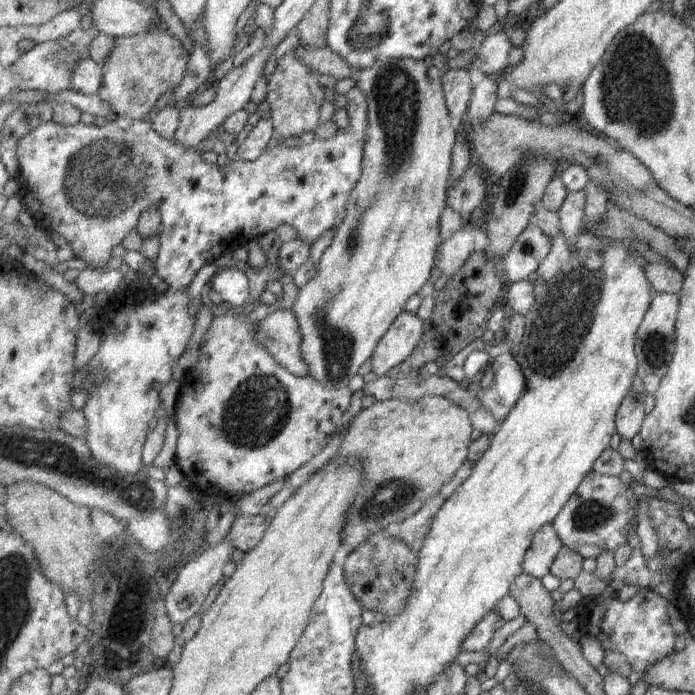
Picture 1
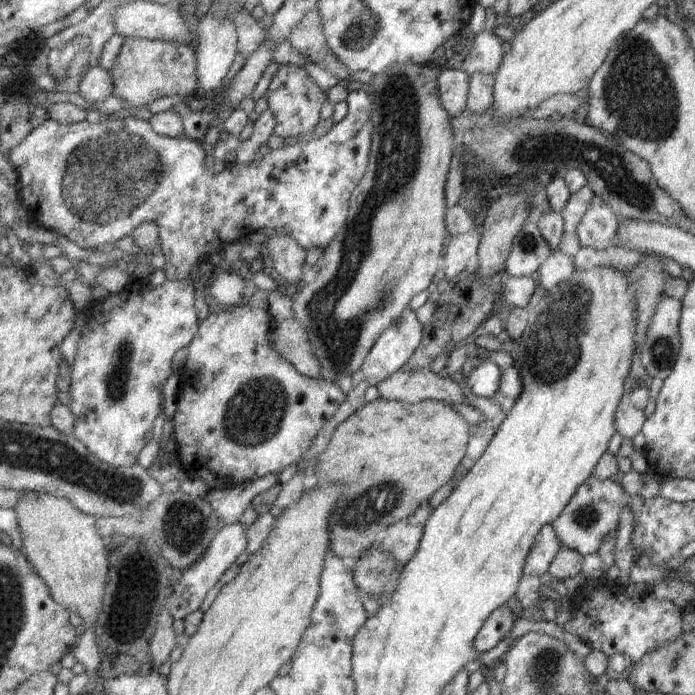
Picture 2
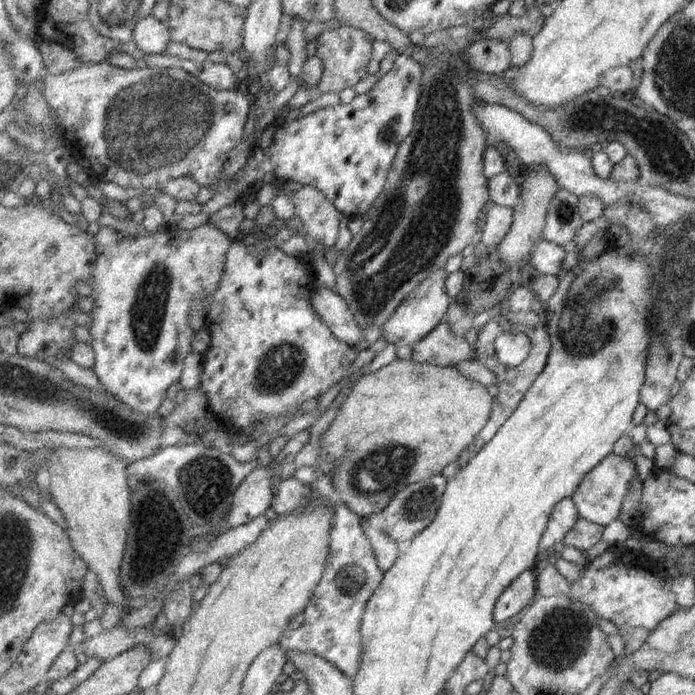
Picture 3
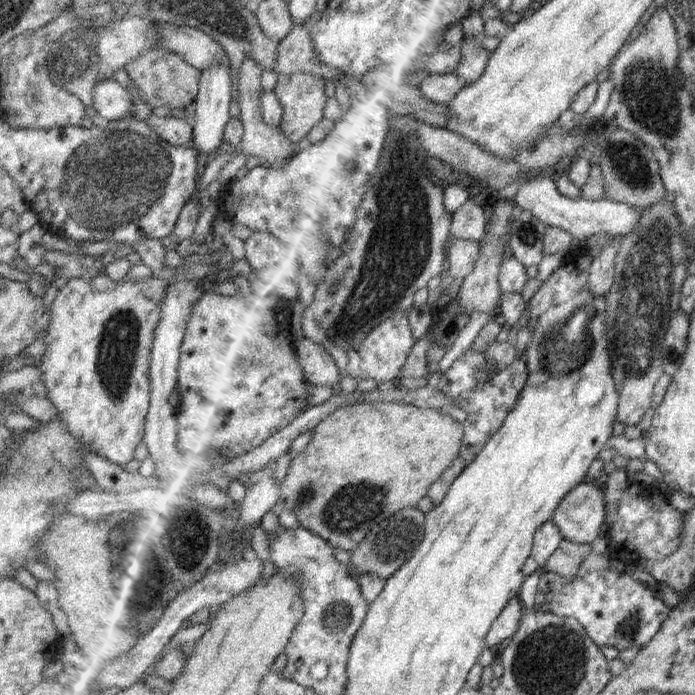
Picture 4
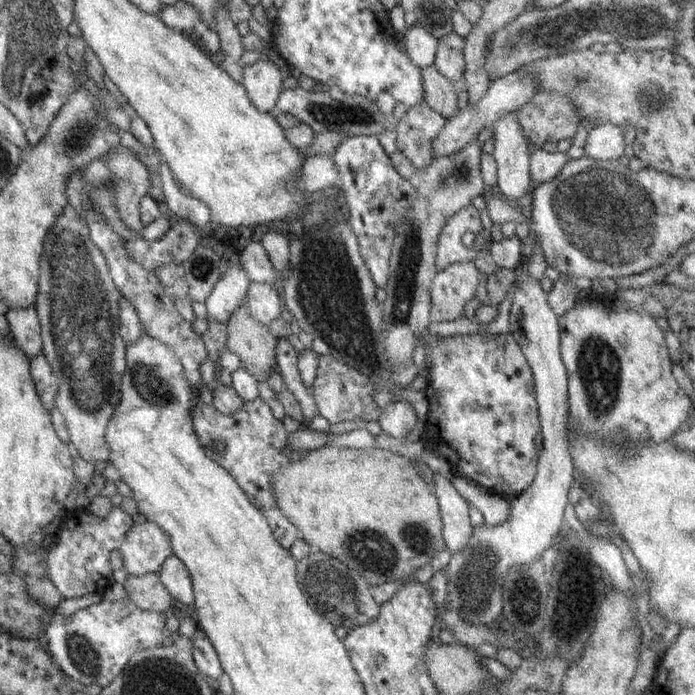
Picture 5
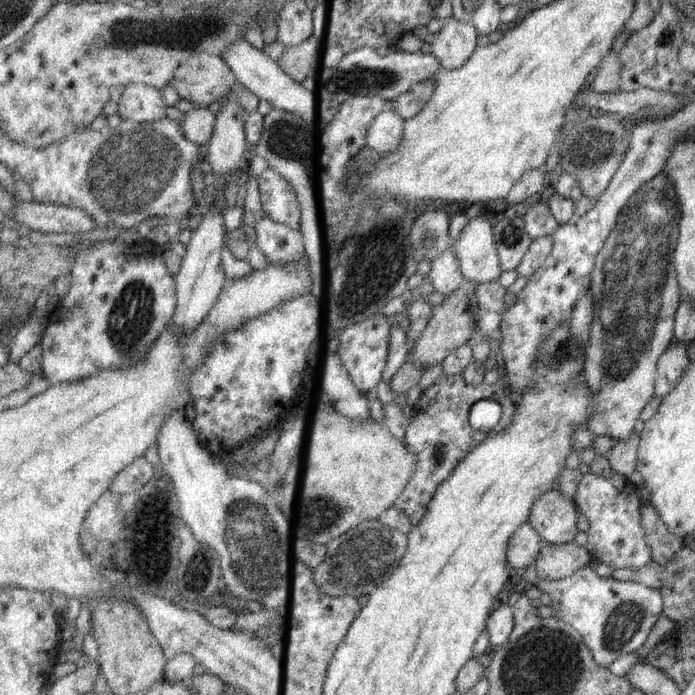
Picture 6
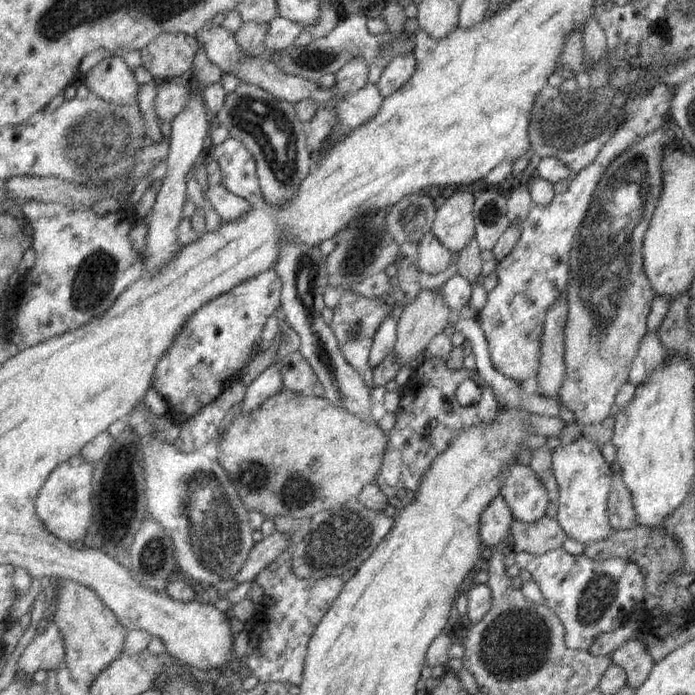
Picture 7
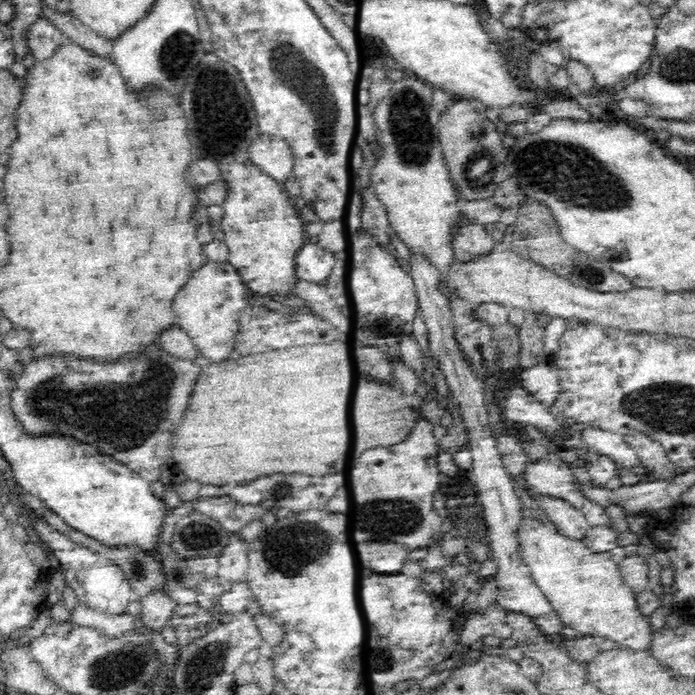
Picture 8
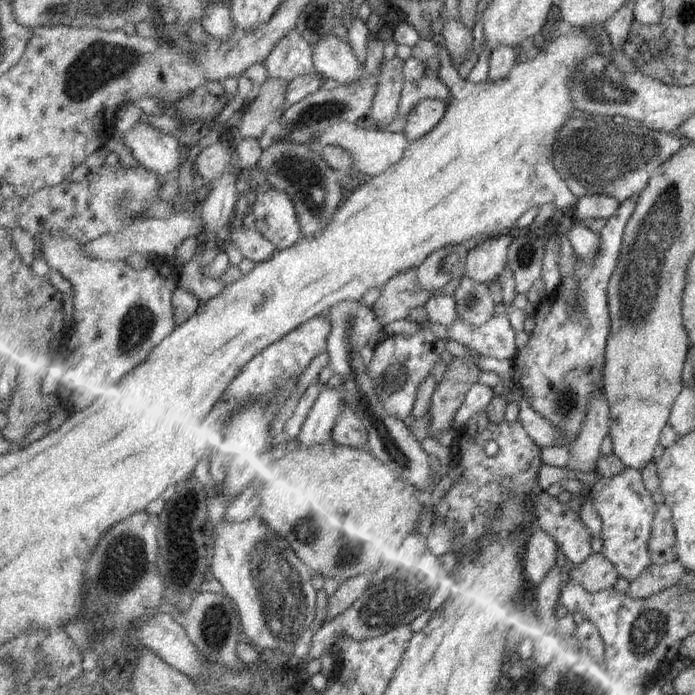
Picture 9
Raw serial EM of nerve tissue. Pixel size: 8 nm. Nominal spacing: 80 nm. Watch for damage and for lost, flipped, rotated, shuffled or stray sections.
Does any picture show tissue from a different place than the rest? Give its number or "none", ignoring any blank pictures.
8

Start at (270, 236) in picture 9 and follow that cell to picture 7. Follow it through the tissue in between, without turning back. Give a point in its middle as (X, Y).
(239, 173)

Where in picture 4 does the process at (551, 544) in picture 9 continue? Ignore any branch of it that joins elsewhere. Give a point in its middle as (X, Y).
(548, 540)

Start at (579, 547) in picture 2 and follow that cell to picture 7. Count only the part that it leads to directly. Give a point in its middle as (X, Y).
(529, 498)

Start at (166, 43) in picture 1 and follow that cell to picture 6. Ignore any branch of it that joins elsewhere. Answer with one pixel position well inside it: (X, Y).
(207, 78)

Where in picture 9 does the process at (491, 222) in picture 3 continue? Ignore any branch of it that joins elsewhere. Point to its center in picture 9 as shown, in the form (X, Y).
(475, 306)

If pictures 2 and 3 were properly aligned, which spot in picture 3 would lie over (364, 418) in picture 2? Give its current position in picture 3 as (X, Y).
(391, 379)

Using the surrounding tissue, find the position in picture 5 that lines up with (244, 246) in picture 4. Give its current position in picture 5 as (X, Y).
(476, 280)

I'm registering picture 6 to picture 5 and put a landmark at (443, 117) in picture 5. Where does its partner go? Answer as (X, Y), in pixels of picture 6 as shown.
(300, 79)

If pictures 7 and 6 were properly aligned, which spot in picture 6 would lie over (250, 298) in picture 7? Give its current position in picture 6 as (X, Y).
(296, 324)

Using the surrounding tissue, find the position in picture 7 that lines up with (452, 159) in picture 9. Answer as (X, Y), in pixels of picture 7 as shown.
(421, 116)

